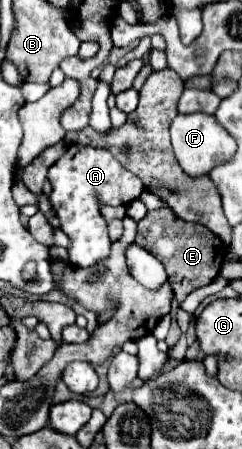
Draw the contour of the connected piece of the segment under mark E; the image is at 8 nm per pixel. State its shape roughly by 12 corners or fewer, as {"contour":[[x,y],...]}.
{"contour":[[170,207],[138,221],[178,303],[220,271],[226,247]]}

